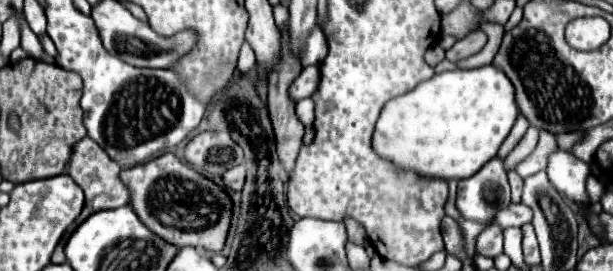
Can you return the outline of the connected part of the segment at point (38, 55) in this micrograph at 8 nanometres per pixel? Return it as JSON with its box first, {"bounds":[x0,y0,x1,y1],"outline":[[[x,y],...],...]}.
{"bounds":[20,25,56,65],"outline":[[[24,25],[24,29],[21,29],[20,46],[28,51],[33,58],[56,65],[55,59],[44,52],[37,35],[30,31],[30,27],[26,27],[26,25]]]}

